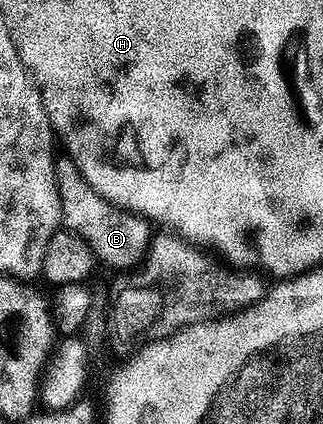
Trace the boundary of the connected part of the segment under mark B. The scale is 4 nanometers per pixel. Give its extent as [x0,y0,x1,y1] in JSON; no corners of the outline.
[55,160,151,272]

